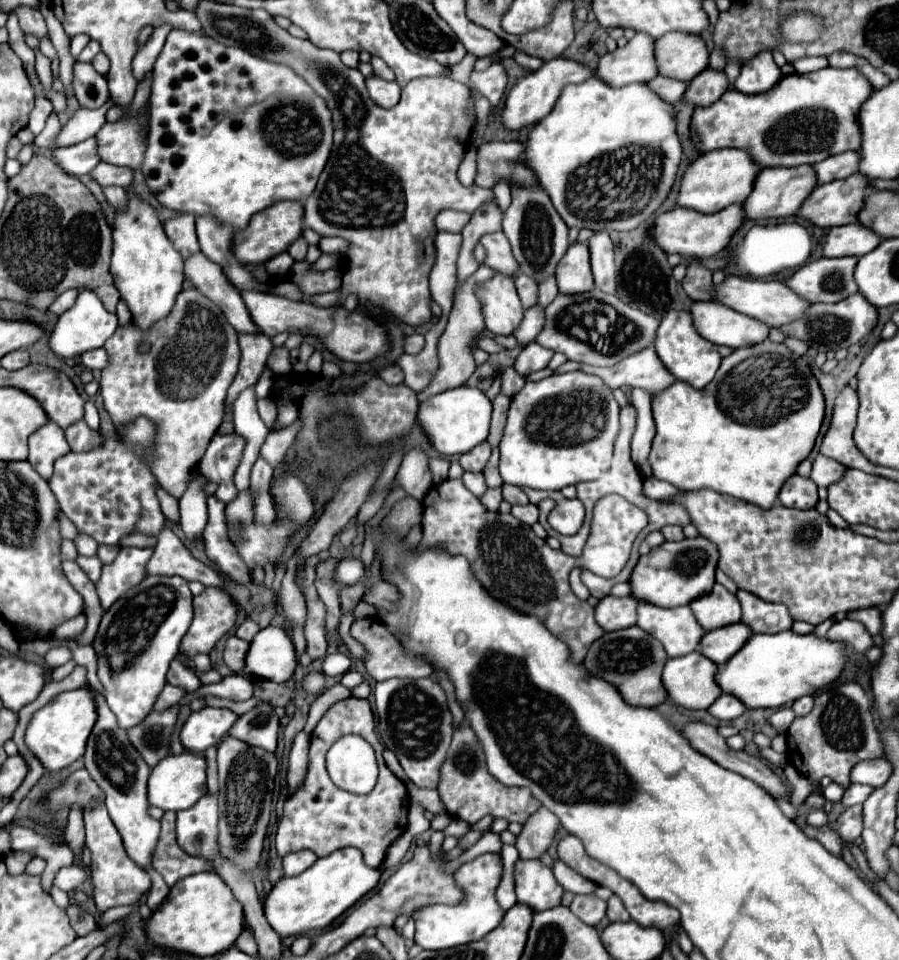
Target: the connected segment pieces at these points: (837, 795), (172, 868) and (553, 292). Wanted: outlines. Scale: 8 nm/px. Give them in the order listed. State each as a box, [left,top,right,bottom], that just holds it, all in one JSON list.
[[818,782,845,802],[154,811,216,887],[538,277,558,307]]

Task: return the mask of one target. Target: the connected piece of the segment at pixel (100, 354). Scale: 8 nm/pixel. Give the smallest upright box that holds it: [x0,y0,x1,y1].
[80,347,108,371]

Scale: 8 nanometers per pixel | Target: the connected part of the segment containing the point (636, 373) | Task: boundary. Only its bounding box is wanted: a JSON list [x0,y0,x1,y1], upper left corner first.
[580,347,676,397]

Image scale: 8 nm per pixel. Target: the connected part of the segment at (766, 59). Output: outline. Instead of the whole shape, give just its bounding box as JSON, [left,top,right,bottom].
[734,53,782,93]

